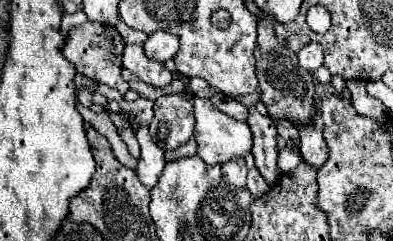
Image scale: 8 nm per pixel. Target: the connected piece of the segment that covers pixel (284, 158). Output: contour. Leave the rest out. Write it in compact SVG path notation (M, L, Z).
M287 146L278 153L277 166L284 172L290 172L298 166L301 160L299 149Z

